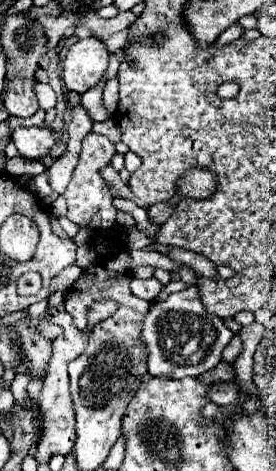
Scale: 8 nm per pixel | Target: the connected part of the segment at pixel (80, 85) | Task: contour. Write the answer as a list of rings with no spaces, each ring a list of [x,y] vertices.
[[[82,37],[68,47],[62,63],[66,89],[82,95],[102,79],[108,67],[108,49],[98,37]]]

